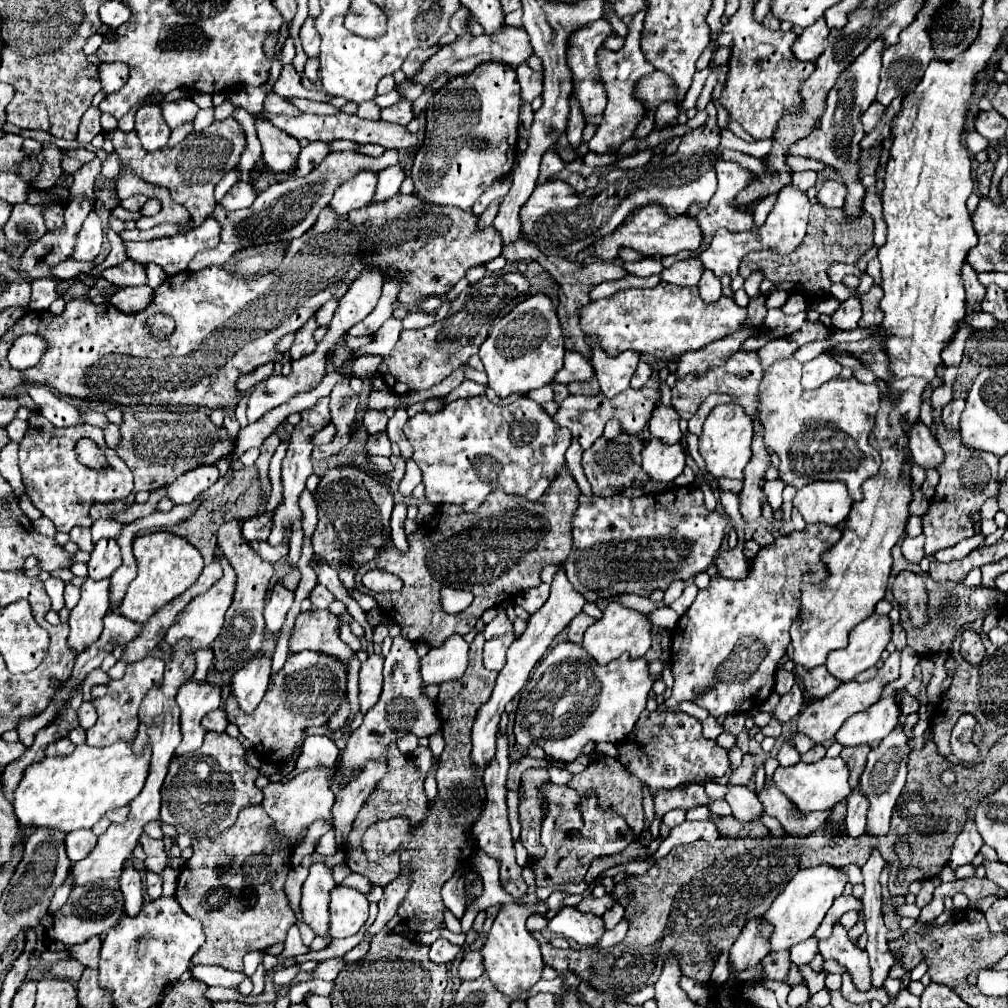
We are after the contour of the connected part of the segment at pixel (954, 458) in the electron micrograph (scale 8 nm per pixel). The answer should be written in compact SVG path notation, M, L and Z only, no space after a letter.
M933 408L933 422L937 424L937 440L945 452L945 462L939 466L939 484L931 500L929 512L923 516L923 534L925 534L925 556L933 556L937 550L945 550L961 542L963 538L975 536L975 526L969 520L971 512L977 512L983 502L991 496L997 496L997 466L999 458L995 454L985 454L983 450L969 450L961 442L959 428L949 430L943 424L941 408Z

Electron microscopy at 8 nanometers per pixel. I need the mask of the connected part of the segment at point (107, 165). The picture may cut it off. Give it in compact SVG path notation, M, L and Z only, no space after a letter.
M113 151L110 156L104 162L102 162L101 174L107 179L112 180L118 175L119 171L120 161L118 158L118 154Z

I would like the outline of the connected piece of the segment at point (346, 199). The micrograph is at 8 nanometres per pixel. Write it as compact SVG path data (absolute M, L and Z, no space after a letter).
M359 170L355 178L343 182L331 200L331 206L337 214L347 214L351 210L363 208L371 202L377 188L377 172L373 170Z

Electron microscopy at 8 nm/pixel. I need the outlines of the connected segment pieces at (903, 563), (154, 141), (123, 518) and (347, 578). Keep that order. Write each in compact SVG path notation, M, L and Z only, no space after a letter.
M899 544L893 548L893 566L890 575L890 579L895 579L895 576L901 572L901 570L911 570L913 572L913 564L911 562L907 562L903 556L901 556L901 550L899 550Z
M143 106L135 116L135 130L145 150L159 150L167 146L171 130L161 114L159 106Z
M161 488L161 490L157 490L157 492L151 492L149 502L145 502L145 504L133 502L133 504L129 504L123 512L115 512L111 520L125 524L125 522L133 522L133 520L137 520L137 518L149 516L149 514L155 512L155 506L157 506L157 502L159 502L163 496L165 496L165 488Z
M347 564L347 566L343 566L343 568L339 568L339 580L347 586L347 588L355 588L355 570L351 568L351 564Z

